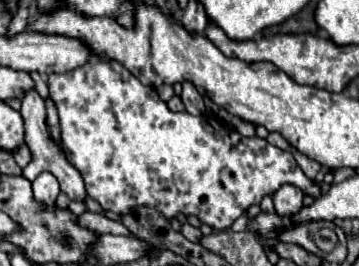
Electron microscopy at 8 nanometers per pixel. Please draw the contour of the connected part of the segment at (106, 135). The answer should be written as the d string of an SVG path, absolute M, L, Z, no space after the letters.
M94 58L90 64L72 72L50 74L47 84L50 97L58 106L62 146L68 148L68 162L84 178L88 196L104 210L122 214L136 206L148 206L158 208L168 220L184 214L196 216L214 230L228 230L252 204L260 204L264 194L272 196L284 184L292 184L312 198L322 196L322 188L294 164L292 154L258 136L244 138L234 128L208 118L208 114L192 116L188 112L172 112L154 88L144 86L116 60Z

